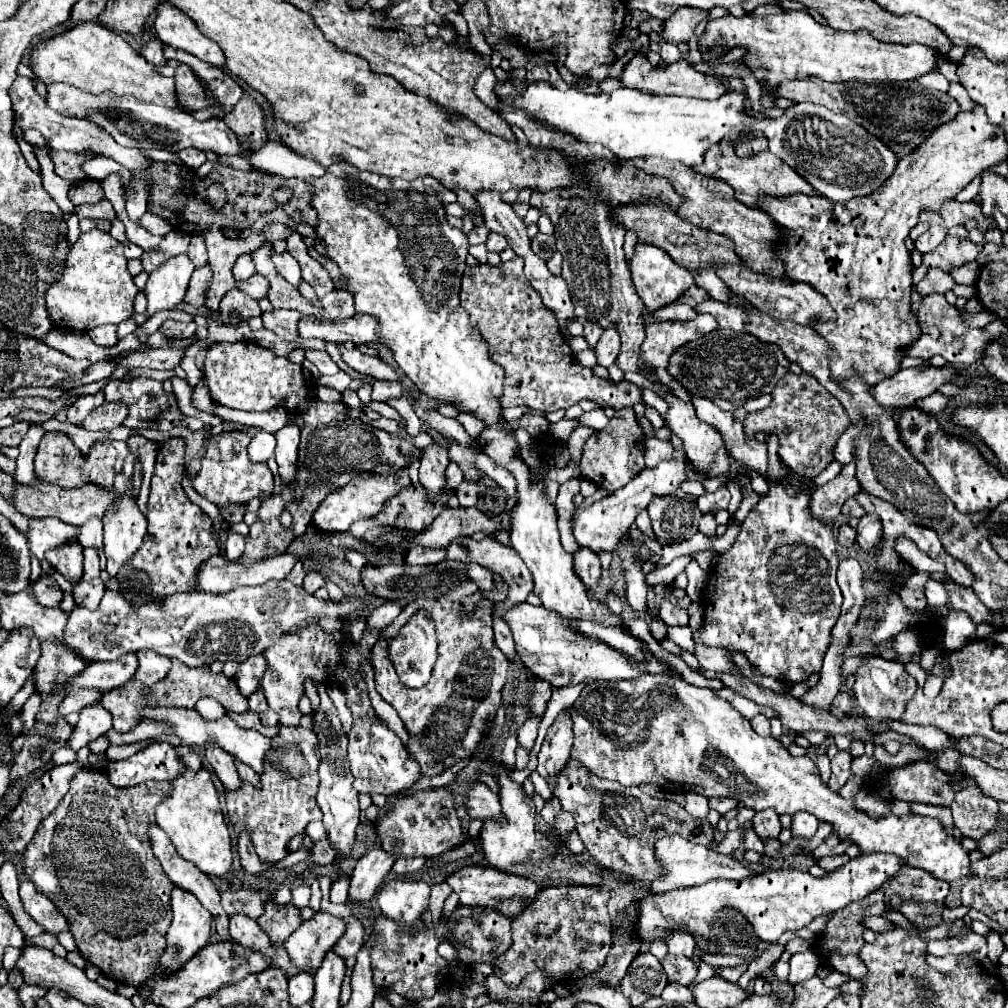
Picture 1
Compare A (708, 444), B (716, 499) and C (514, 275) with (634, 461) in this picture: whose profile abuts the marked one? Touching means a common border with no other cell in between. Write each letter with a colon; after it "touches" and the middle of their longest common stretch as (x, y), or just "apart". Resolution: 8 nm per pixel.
A: apart
B: apart
C: touches (623, 407)

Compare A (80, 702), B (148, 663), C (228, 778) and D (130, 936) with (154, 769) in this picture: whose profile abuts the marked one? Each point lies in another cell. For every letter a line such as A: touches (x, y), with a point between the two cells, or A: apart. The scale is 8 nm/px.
A: apart
B: apart
C: apart
D: touches (124, 787)

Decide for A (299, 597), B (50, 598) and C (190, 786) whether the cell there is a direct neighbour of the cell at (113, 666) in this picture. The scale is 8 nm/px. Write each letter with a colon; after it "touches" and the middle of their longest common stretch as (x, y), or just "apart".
A: touches (113, 658)
B: apart
C: apart

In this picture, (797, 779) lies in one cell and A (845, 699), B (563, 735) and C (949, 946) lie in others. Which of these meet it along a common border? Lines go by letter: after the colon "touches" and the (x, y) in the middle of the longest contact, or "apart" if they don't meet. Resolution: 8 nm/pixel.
A: apart
B: touches (573, 735)
C: apart

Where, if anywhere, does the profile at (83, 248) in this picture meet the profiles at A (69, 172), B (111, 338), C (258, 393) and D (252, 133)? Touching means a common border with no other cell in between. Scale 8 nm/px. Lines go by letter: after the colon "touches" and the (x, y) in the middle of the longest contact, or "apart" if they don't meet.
A: apart
B: touches (101, 325)
C: apart
D: apart

